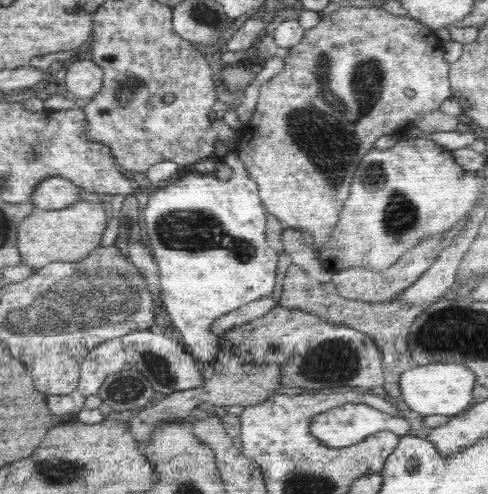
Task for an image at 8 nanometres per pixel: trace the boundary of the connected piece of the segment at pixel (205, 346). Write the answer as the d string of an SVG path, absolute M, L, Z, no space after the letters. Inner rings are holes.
M232 154L229 161L232 165L233 174L227 181L220 180L216 175L212 175L211 173L190 173L178 178L173 183L149 189L148 206L146 206L144 210L143 218L144 230L146 230L149 236L148 243L151 246L150 249L154 251L153 257L159 266L161 301L164 303L166 312L173 322L173 326L175 326L176 336L181 340L181 343L188 348L186 350L190 351L190 355L195 359L201 360L204 364L214 364L216 356L218 356L217 344L220 338L212 334L209 329L214 320L219 316L226 315L227 312L235 311L245 304L250 304L250 302L254 302L254 300L260 300L260 298L264 298L264 296L270 296L270 294L274 292L276 268L278 268L278 253L266 243L267 210L263 206L262 199L259 197L257 184L248 176L238 156Z

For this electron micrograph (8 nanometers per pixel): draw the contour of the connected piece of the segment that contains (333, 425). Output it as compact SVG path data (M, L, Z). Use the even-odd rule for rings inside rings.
M345 403L315 414L309 420L310 434L328 448L346 448L346 446L358 444L358 442L366 440L368 436L384 430L392 431L402 436L402 434L410 432L410 424L403 417L381 412L372 403Z

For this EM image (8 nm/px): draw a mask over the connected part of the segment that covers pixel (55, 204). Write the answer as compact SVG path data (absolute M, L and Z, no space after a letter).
M53 176L42 180L34 188L34 192L28 200L34 204L36 209L61 210L80 201L80 194L83 191L81 186L75 185L68 178Z

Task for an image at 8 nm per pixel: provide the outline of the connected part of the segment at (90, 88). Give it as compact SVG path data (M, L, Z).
M79 55L65 72L65 86L77 99L90 101L100 93L104 74L101 68L87 55Z

